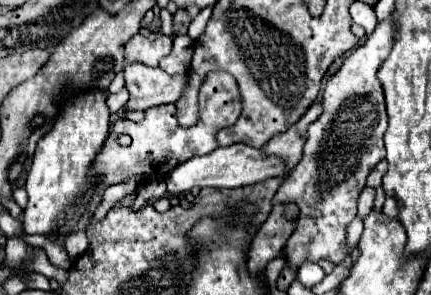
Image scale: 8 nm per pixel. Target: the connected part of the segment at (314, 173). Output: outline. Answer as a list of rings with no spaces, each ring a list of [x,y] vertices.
[[[389,18],[383,24],[377,24],[375,32],[357,48],[351,50],[351,54],[343,60],[343,66],[335,72],[335,76],[329,78],[321,104],[323,114],[317,122],[309,126],[307,142],[303,150],[301,162],[295,166],[295,170],[289,174],[285,182],[281,182],[273,204],[297,204],[299,208],[299,222],[293,232],[293,236],[287,242],[287,258],[289,264],[299,268],[305,260],[319,262],[319,260],[331,260],[333,264],[343,262],[343,258],[349,254],[347,248],[347,226],[357,216],[357,198],[365,188],[369,172],[375,168],[377,162],[385,158],[385,146],[383,146],[383,134],[387,130],[387,114],[385,114],[385,96],[381,82],[377,80],[377,70],[387,60],[391,48],[393,48],[393,20]]]

